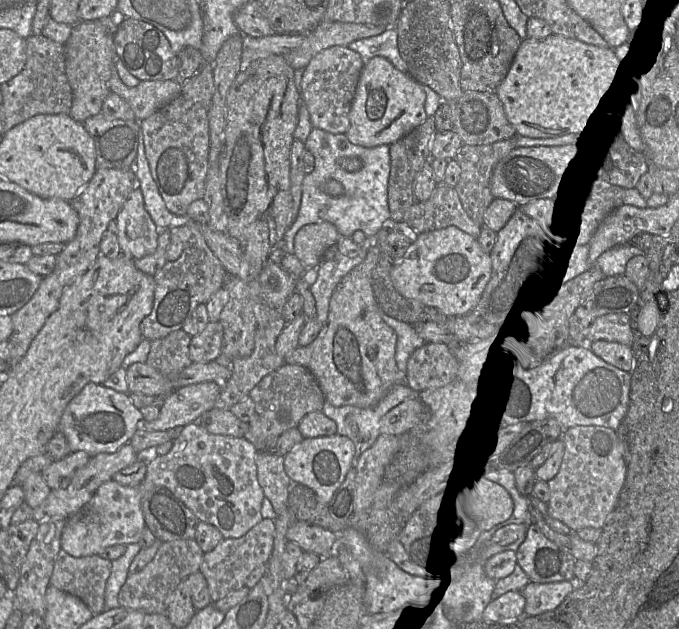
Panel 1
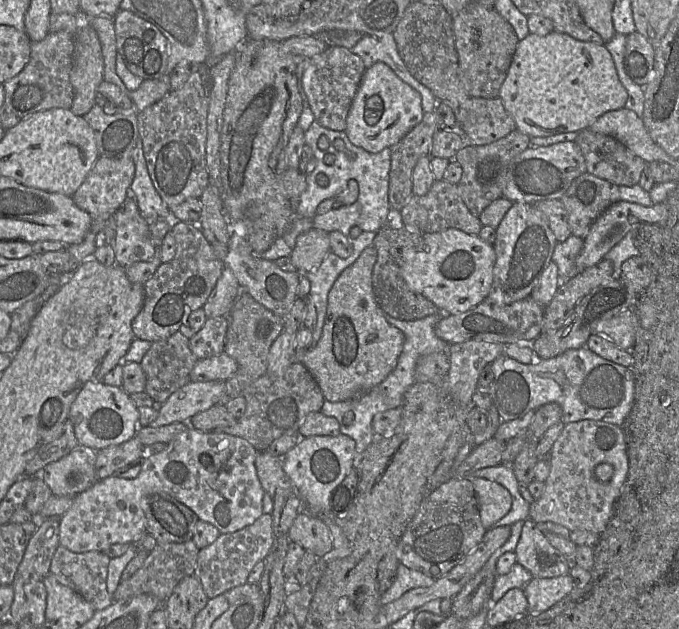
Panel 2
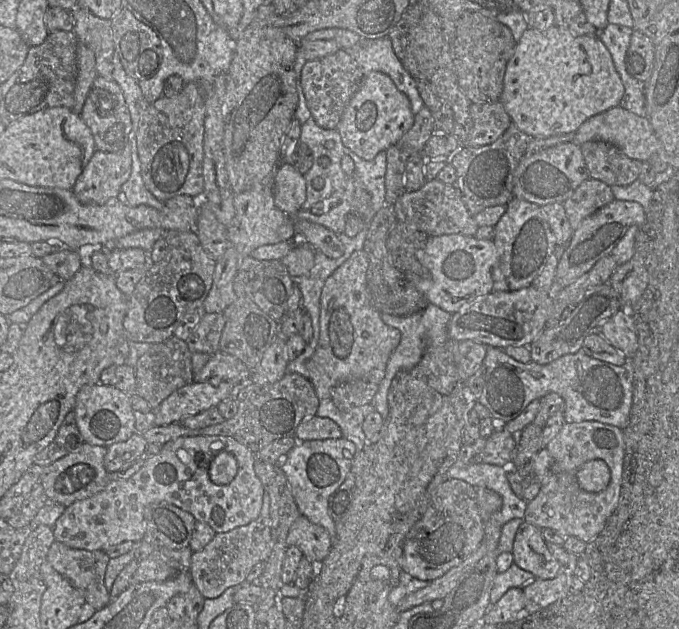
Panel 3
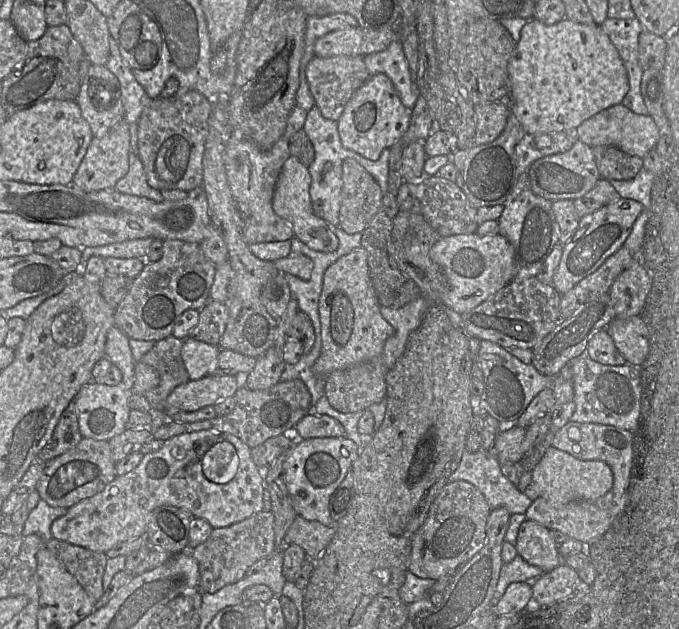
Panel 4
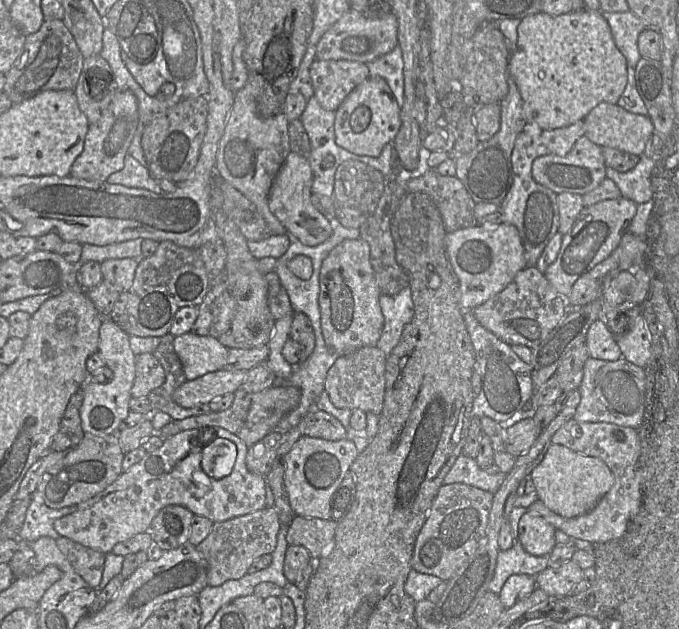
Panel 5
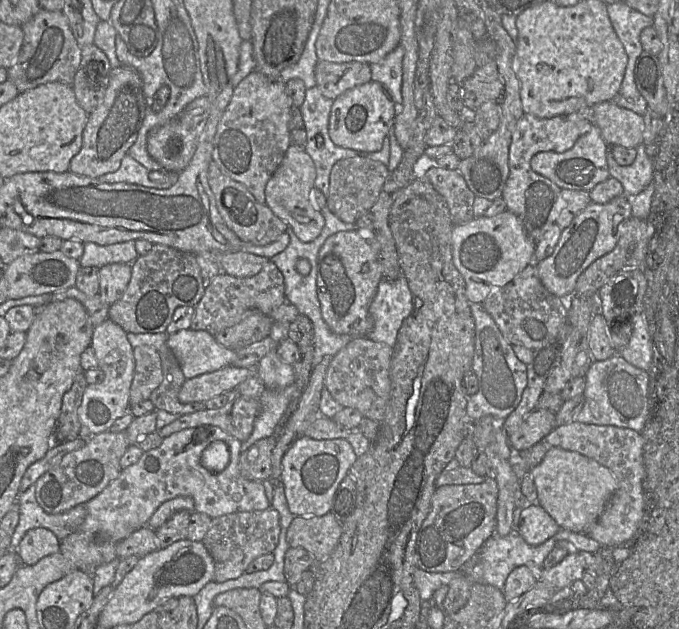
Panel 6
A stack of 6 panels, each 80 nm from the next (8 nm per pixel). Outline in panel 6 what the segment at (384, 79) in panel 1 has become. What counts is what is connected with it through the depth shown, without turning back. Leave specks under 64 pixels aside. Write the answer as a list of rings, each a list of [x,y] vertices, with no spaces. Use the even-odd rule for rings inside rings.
[[[371,80],[356,86],[333,100],[328,128],[330,138],[337,146],[361,153],[380,151],[384,138],[394,127],[398,107],[379,82]]]

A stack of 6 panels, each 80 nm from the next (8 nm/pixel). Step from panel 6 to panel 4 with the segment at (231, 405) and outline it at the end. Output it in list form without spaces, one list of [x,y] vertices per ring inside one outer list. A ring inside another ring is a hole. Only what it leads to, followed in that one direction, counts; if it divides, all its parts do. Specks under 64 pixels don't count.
[[[300,380],[282,381],[264,390],[251,390],[240,386],[235,395],[235,406],[232,412],[225,416],[192,423],[168,421],[159,427],[150,428],[151,437],[158,440],[168,440],[172,437],[201,430],[218,430],[232,434],[254,448],[268,438],[292,431],[297,423],[308,413],[313,413],[311,394],[306,384]]]

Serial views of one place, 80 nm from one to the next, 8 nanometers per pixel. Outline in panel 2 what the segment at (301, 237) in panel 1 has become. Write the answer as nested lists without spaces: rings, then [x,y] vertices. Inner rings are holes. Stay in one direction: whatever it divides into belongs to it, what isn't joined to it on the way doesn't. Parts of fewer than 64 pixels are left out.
[[[312,228],[297,237],[289,257],[298,272],[308,274],[317,270],[329,252],[329,232]]]

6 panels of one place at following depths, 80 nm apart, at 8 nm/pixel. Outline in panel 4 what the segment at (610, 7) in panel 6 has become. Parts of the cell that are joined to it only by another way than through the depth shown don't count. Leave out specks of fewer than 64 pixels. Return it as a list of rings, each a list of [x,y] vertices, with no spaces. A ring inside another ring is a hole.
[[[608,17],[600,26],[616,47],[630,76],[635,66],[639,66],[638,39],[642,32],[640,22],[636,17],[632,19]]]

